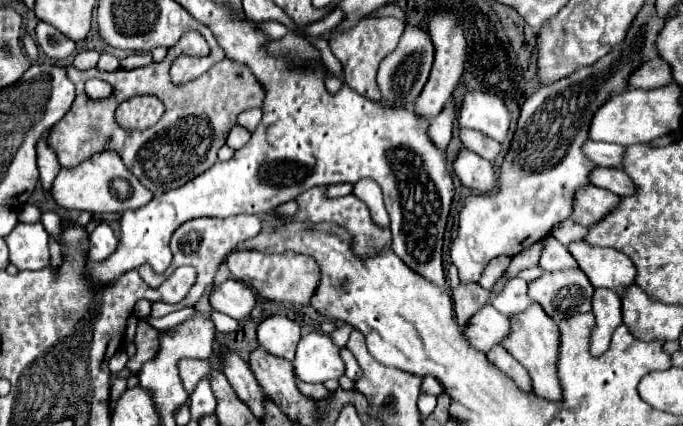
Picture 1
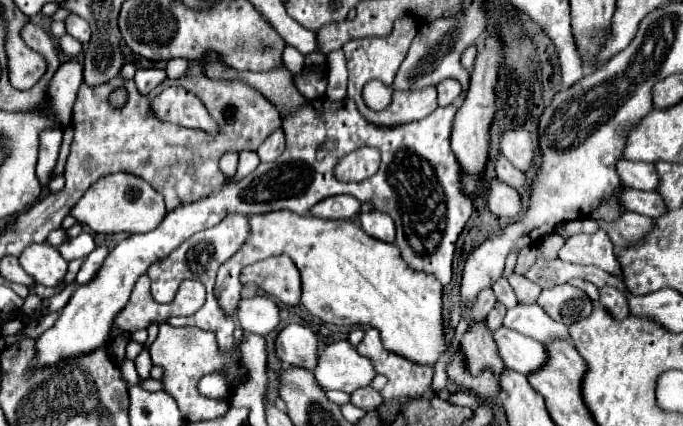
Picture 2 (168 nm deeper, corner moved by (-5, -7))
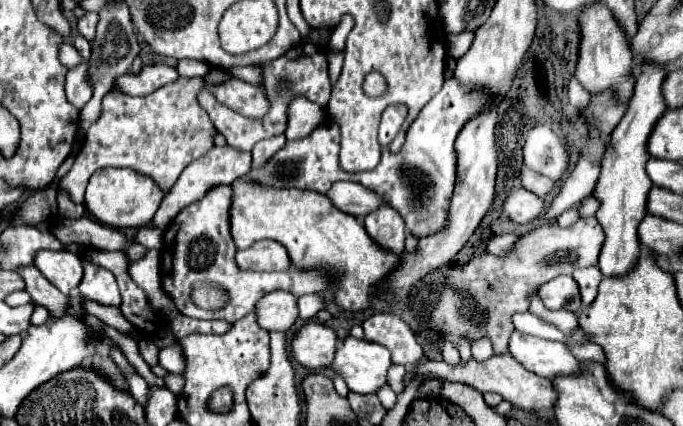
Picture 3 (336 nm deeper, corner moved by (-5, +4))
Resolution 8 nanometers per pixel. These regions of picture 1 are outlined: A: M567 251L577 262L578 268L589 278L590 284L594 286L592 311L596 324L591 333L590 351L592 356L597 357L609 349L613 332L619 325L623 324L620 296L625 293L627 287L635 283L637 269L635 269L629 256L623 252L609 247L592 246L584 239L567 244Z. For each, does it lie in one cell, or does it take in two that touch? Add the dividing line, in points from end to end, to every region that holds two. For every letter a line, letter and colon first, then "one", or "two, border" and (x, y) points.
A: two, border (594, 289), (596, 287), (609, 287), (619, 297)

